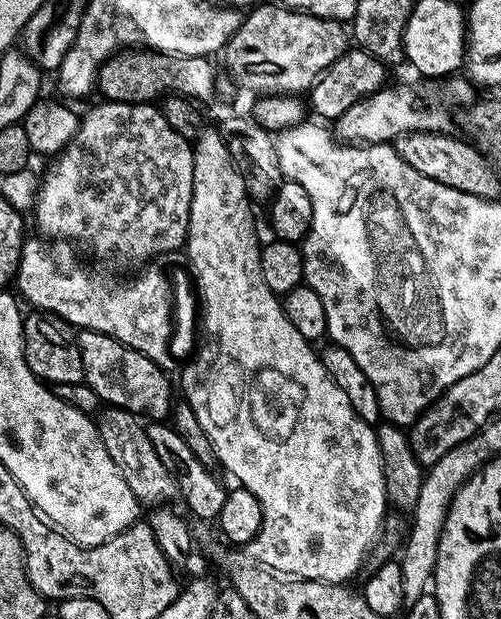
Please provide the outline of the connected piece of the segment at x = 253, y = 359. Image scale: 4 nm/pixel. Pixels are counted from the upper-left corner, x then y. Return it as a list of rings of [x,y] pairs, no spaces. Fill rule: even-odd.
[[[203,129],[193,143],[193,193],[191,208],[187,222],[187,263],[191,266],[191,275],[195,278],[195,287],[203,298],[203,344],[195,355],[195,360],[183,371],[182,398],[197,413],[197,421],[201,421],[201,429],[205,429],[205,437],[215,450],[218,466],[224,467],[242,490],[253,493],[261,505],[261,529],[253,542],[246,544],[248,560],[258,566],[266,567],[284,577],[296,579],[316,579],[322,583],[346,584],[364,566],[367,551],[371,544],[380,538],[385,516],[389,511],[387,494],[385,493],[385,477],[381,465],[381,453],[377,449],[375,427],[366,423],[349,405],[349,397],[337,389],[337,385],[329,377],[323,367],[322,358],[314,351],[312,344],[289,321],[283,312],[280,296],[275,295],[269,285],[265,285],[265,277],[261,277],[261,238],[255,232],[255,215],[251,212],[253,200],[245,189],[245,181],[239,170],[235,168],[233,157],[229,157],[229,149],[225,149],[225,141],[218,130]]]

